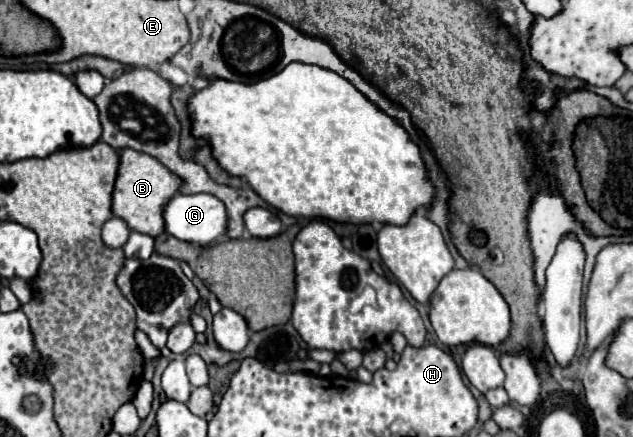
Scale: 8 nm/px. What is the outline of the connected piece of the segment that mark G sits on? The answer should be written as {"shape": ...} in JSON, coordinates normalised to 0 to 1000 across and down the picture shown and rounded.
{"shape":[[[280,442],[280,446],[273,446],[258,474],[258,501],[261,501],[264,533],[270,533],[273,542],[280,542],[286,551],[314,556],[314,561],[327,561],[327,556],[340,551],[343,542],[355,538],[355,529],[359,529],[359,492],[355,492],[352,465],[343,451],[327,446],[327,442],[314,442],[314,446]]]}

